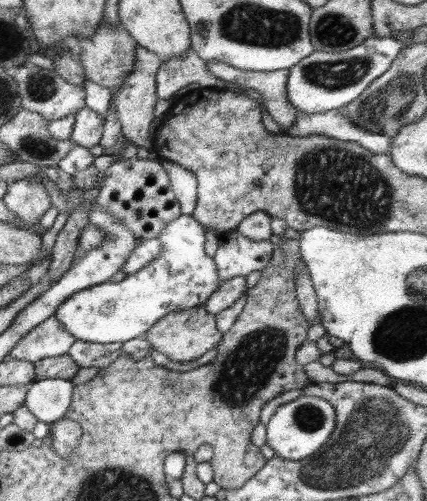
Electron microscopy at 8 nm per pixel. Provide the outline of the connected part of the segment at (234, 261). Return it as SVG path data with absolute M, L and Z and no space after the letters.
M236 229L220 233L218 238L218 247L212 257L221 283L237 276L247 277L254 270L261 271L272 257L274 246L270 240L253 242Z

